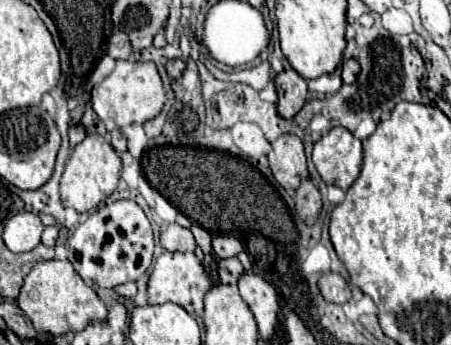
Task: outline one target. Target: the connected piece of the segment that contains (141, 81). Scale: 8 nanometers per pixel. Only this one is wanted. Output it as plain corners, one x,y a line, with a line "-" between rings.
117,61
113,73
105,77
91,93
93,111
101,121
115,121
117,127
125,127
131,123
145,123
157,117
165,105
165,87
157,73
155,63
147,61

